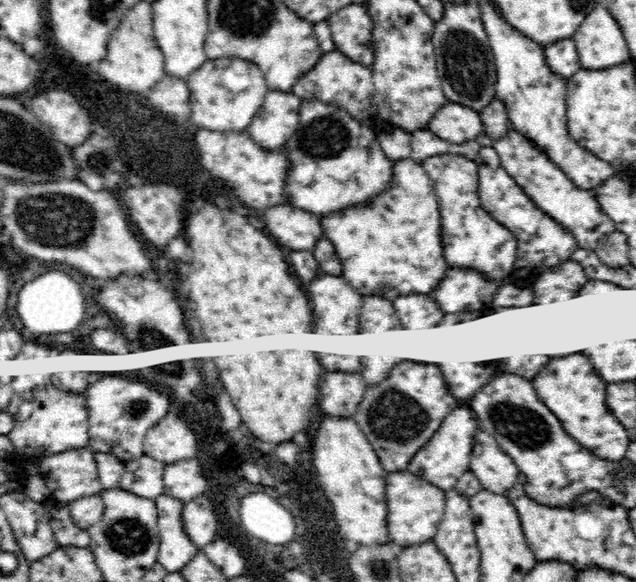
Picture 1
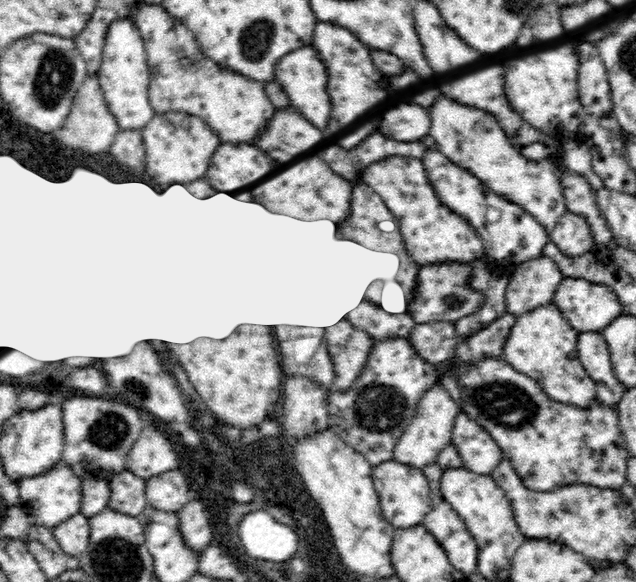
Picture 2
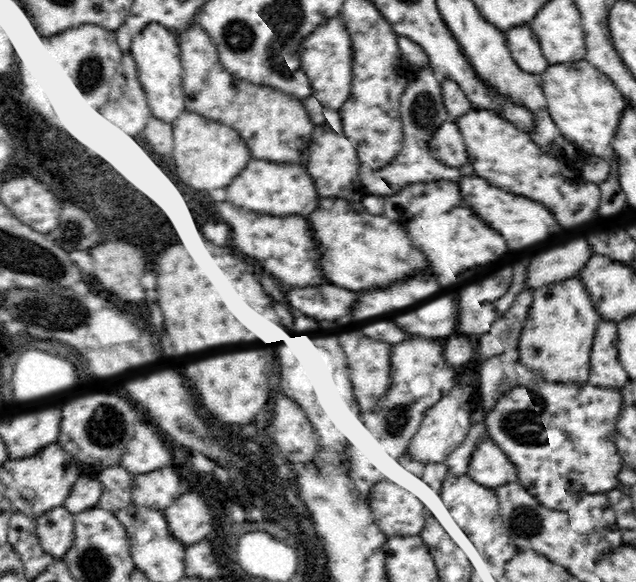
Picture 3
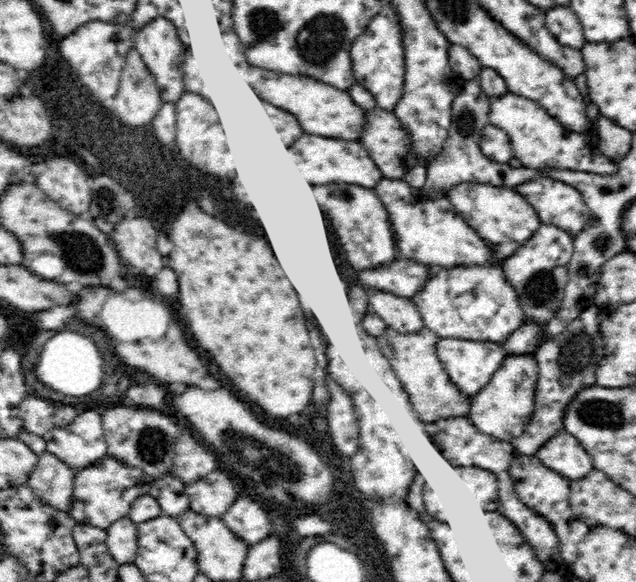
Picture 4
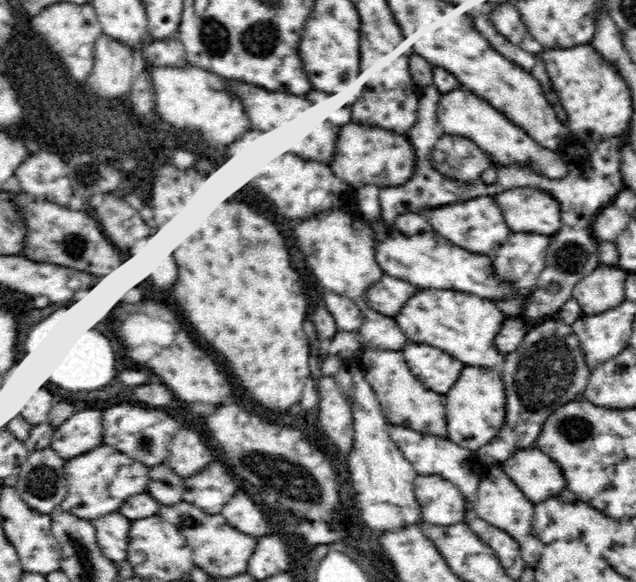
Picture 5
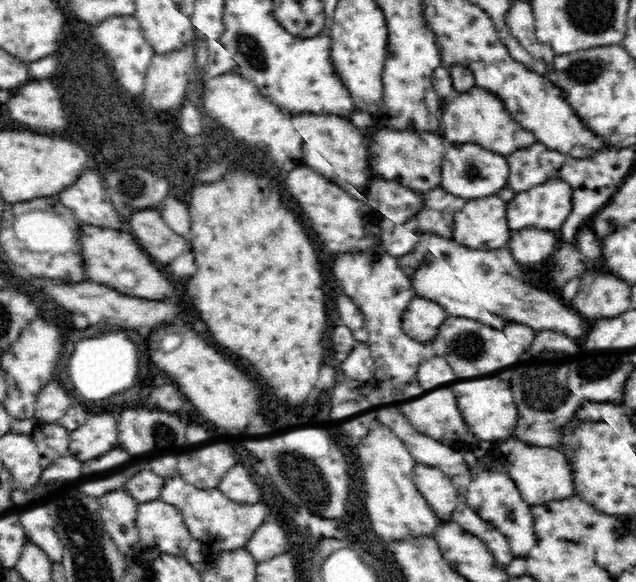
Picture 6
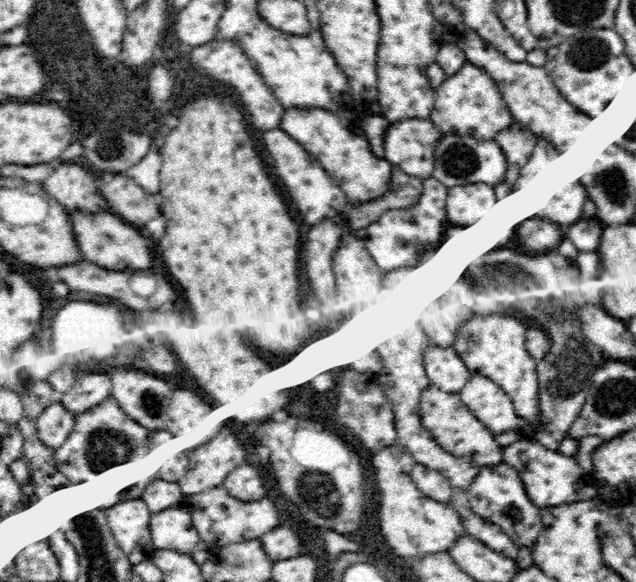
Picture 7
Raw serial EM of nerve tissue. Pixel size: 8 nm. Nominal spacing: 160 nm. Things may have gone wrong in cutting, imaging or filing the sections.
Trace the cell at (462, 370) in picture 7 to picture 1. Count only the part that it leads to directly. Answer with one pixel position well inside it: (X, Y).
(399, 417)

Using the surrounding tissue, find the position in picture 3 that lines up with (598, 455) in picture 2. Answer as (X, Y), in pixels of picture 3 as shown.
(589, 453)

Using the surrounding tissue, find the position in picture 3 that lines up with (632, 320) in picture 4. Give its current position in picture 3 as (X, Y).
(579, 296)

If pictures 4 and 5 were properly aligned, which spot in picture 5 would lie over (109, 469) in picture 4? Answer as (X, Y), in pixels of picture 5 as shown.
(100, 469)

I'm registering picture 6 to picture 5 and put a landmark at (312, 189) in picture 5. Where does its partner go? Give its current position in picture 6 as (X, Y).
(338, 209)

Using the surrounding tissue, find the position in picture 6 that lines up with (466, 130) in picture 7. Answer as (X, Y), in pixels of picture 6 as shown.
(475, 138)

